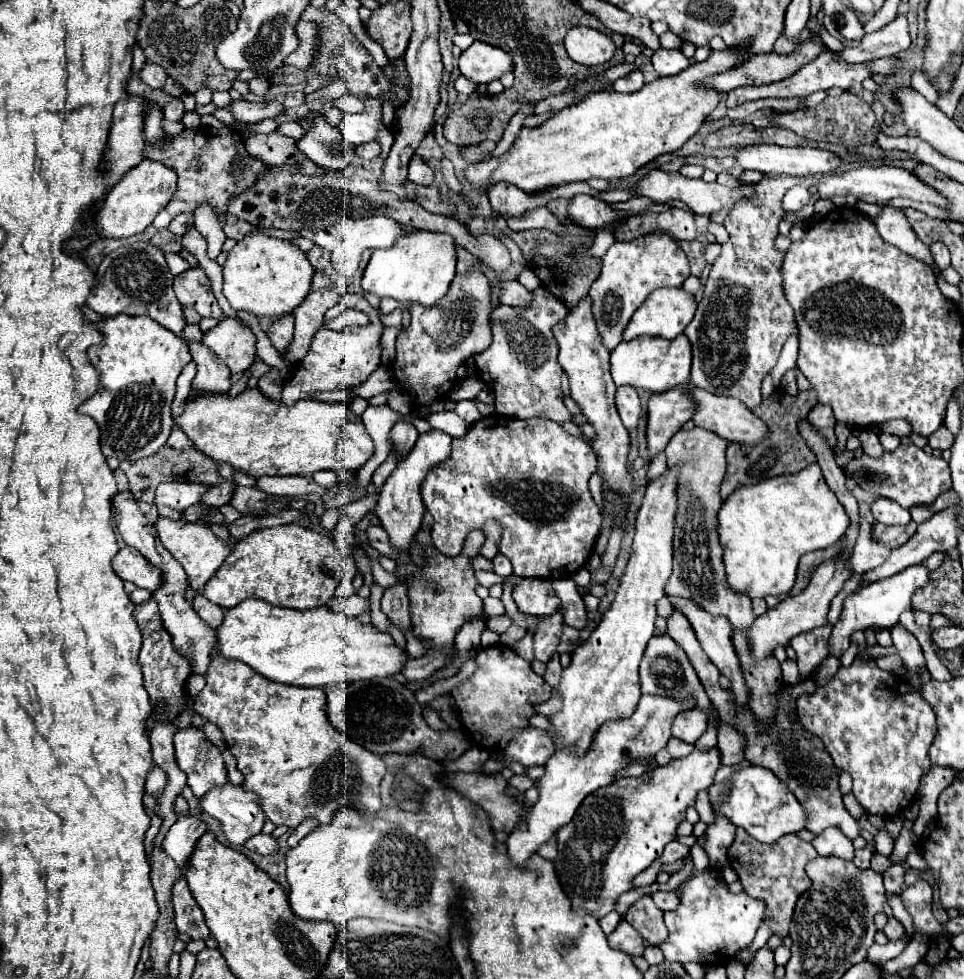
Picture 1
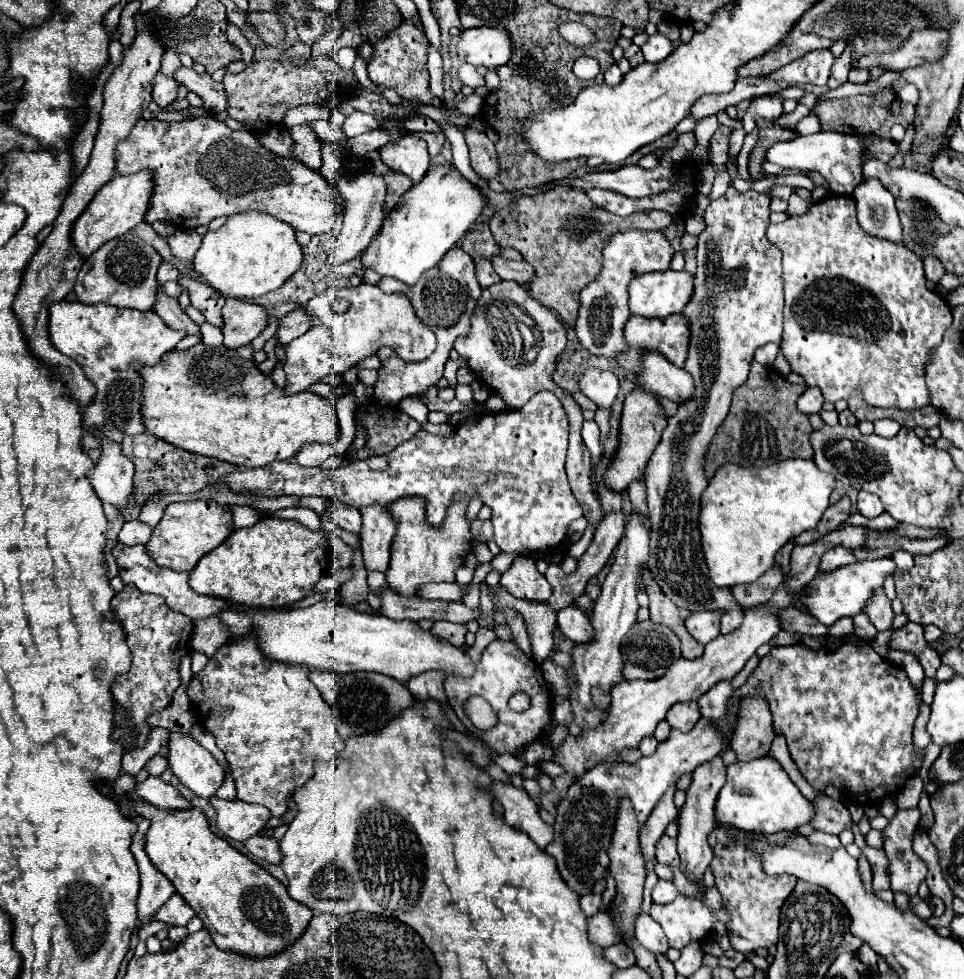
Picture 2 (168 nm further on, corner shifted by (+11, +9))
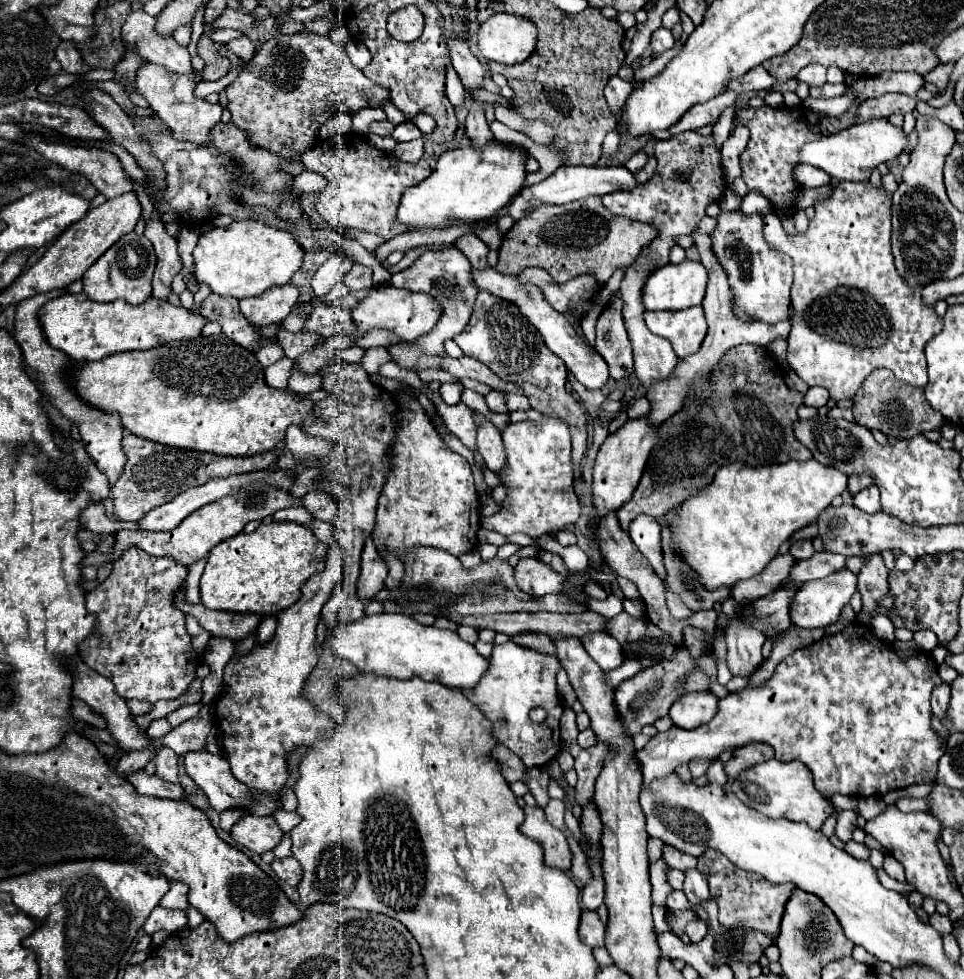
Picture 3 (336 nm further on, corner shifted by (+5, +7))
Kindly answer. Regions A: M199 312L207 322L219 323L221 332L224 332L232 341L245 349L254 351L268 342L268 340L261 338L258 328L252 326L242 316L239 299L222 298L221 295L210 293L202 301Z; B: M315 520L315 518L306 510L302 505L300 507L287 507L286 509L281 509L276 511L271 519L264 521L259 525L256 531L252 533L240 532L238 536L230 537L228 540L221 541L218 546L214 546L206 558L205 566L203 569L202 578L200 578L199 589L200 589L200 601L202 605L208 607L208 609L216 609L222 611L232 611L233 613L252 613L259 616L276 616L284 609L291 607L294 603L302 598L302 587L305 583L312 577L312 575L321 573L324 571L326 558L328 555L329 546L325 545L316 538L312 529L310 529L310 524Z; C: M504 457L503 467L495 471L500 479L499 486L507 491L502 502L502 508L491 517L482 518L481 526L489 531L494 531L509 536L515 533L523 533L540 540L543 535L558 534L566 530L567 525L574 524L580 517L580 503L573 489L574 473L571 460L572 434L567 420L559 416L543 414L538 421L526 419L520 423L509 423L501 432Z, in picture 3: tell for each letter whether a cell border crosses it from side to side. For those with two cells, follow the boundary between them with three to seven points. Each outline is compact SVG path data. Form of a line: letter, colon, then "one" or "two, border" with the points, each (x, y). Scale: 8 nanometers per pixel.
A: one
B: two, border (271, 519), (280, 522), (289, 520), (308, 526)
C: one

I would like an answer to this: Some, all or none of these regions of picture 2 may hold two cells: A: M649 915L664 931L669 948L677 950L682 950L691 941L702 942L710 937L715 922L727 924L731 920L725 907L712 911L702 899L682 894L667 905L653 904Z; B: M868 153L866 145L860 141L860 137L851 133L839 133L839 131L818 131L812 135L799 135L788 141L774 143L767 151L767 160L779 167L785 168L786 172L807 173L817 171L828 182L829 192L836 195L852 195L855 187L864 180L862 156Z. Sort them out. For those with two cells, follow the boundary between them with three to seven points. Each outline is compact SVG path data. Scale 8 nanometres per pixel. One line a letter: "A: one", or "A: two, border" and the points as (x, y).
A: one
B: one

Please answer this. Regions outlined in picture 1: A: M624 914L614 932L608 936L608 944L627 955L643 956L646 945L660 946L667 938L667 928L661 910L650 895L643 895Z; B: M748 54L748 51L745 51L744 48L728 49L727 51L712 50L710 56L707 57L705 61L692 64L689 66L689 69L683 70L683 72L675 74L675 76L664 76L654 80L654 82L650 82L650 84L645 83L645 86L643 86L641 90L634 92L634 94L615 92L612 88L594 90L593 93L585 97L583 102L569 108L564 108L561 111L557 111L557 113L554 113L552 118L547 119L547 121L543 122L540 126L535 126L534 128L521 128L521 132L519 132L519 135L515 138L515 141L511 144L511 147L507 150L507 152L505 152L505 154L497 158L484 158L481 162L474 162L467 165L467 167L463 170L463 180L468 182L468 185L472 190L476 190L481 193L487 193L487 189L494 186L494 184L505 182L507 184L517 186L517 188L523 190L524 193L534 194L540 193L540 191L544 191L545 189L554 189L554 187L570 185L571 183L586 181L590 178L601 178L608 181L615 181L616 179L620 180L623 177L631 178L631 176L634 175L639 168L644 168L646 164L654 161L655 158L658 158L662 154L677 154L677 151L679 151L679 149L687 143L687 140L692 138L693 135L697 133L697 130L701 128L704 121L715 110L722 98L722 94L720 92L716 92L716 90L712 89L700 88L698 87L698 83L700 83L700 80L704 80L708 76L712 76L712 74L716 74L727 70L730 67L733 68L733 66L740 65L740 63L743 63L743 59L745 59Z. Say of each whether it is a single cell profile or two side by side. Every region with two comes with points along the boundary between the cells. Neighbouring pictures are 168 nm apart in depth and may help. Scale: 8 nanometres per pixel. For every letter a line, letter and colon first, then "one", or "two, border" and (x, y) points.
A: two, border (623, 917), (635, 930), (647, 943)
B: one

